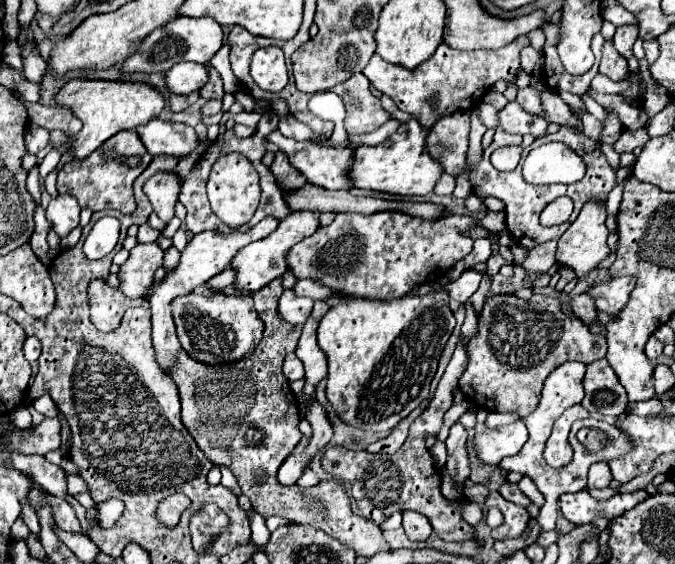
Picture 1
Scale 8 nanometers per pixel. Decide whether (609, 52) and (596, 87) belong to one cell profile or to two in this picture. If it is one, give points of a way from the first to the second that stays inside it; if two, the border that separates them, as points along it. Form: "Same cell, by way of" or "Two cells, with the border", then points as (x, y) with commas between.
Two cells, with the border (598, 72), (605, 76), (608, 76), (613, 81), (622, 81), (626, 79)

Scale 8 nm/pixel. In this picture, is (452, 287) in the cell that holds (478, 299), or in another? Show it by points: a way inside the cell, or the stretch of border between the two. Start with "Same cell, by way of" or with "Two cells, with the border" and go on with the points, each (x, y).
Two cells, with the border (468, 303), (469, 298), (473, 296), (473, 294), (477, 292), (477, 290), (479, 289), (479, 286), (481, 285), (482, 279), (484, 278), (485, 274)

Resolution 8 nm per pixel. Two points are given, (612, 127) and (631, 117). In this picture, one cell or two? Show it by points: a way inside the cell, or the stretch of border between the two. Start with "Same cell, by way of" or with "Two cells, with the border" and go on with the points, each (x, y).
Two cells, with the border (607, 109), (612, 110), (615, 114), (617, 114), (617, 116), (621, 119), (621, 122), (626, 126), (626, 128)

